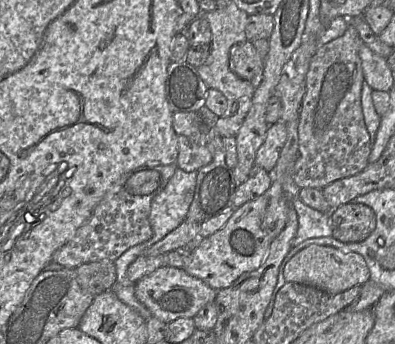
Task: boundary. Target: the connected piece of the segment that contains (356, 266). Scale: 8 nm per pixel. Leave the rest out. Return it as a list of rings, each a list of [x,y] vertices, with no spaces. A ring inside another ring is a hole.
[[[311,244],[297,252],[285,265],[287,282],[311,285],[330,294],[337,294],[354,286],[362,286],[370,279],[370,271],[363,256],[344,252],[332,246]]]

